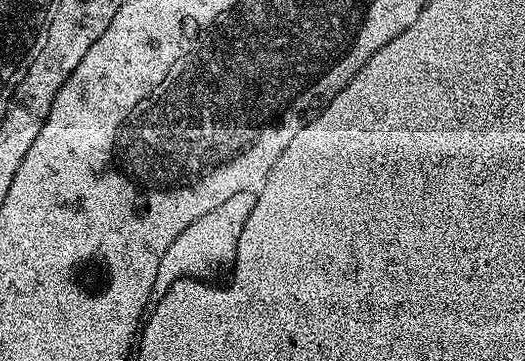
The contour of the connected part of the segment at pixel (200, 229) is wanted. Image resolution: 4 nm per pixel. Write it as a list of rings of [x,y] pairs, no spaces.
[[[239,192],[219,204],[207,216],[199,216],[195,224],[190,224],[175,236],[175,244],[167,248],[163,260],[159,260],[159,272],[155,276],[153,298],[164,296],[167,288],[175,284],[180,278],[194,278],[200,282],[216,283],[218,280],[228,279],[237,255],[239,232],[243,232],[243,224],[247,224],[247,216],[251,216],[251,208],[255,208],[257,199],[254,192]]]

